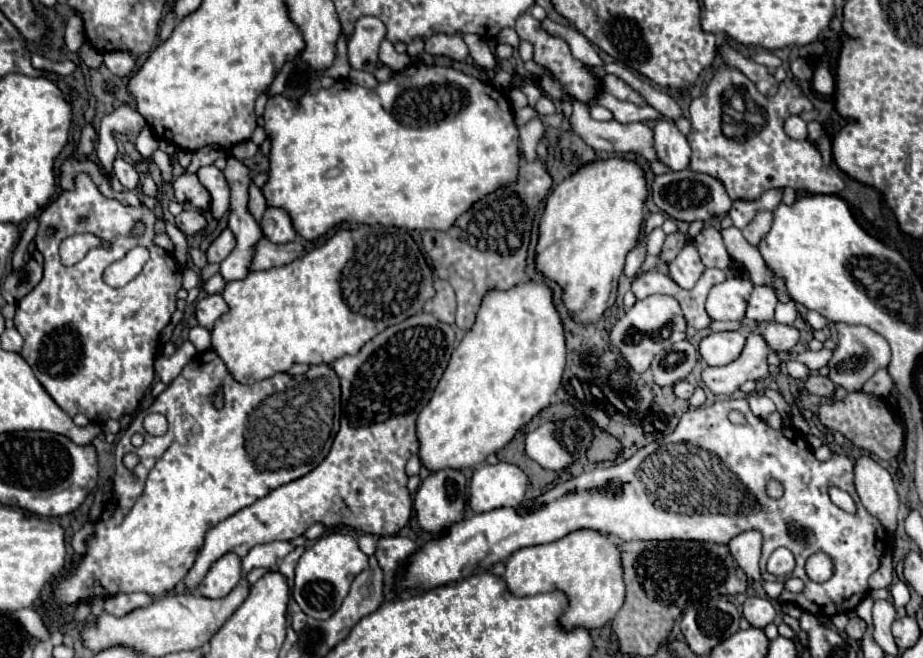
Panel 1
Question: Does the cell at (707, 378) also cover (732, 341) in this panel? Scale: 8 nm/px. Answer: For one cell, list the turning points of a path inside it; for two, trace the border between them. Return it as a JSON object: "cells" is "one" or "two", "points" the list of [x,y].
{"cells":"two","points":[[704,366],[725,366],[726,364],[730,364],[730,362],[736,360],[736,358],[740,356],[742,350],[744,349],[747,340],[746,332]]}

